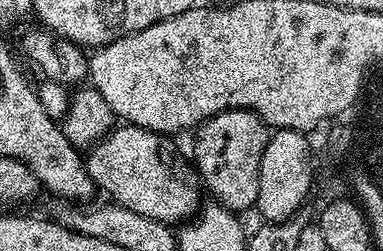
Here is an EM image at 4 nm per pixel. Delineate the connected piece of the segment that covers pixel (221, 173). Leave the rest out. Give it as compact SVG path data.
M244 108L219 112L195 129L194 167L200 174L203 187L207 191L209 188L219 203L237 214L244 214L247 208L250 210L256 208L262 154L266 154L269 135L270 129L264 119L257 112L247 112Z

